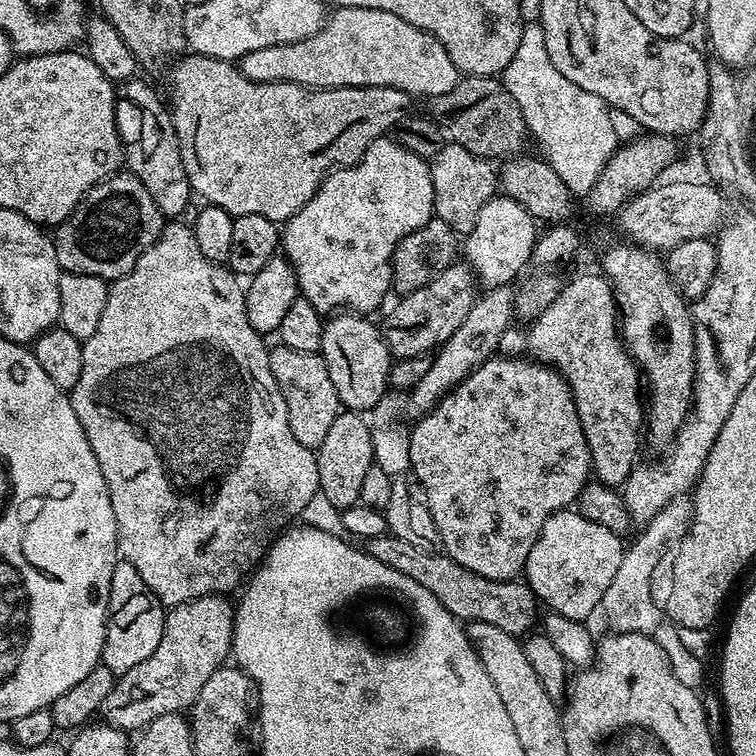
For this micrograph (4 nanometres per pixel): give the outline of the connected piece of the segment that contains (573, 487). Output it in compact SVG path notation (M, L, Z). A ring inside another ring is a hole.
M496 354L484 364L478 365L460 384L454 386L431 410L419 417L408 433L410 446L410 471L416 475L418 482L426 490L426 498L430 502L430 514L434 514L434 526L438 526L438 534L443 551L458 566L466 566L474 574L491 580L514 580L523 573L526 562L530 558L530 550L534 550L534 542L538 542L538 534L542 534L542 526L546 518L556 512L571 509L579 501L580 491L590 482L593 475L592 459L586 442L586 434L582 430L582 422L578 418L578 410L574 406L572 392L568 383L560 377L555 368L549 368L535 358L521 356L504 356Z

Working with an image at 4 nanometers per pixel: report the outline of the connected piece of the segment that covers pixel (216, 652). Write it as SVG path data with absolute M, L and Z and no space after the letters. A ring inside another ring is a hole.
M217 594L171 605L164 613L158 650L146 662L138 662L134 670L126 670L126 674L118 677L110 698L99 710L103 723L132 734L154 722L154 718L162 718L162 714L191 709L202 685L214 670L225 667L224 659L229 659L232 651L234 604L228 599L227 595Z

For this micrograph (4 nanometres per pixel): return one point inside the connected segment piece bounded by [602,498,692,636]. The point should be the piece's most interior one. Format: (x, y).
(628, 605)

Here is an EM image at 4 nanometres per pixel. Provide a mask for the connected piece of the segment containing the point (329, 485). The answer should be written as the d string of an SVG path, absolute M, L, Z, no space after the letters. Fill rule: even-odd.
M342 410L338 418L330 425L326 438L322 438L320 447L315 449L318 466L319 495L335 510L353 508L360 503L362 481L374 467L374 442L372 425L359 412Z

